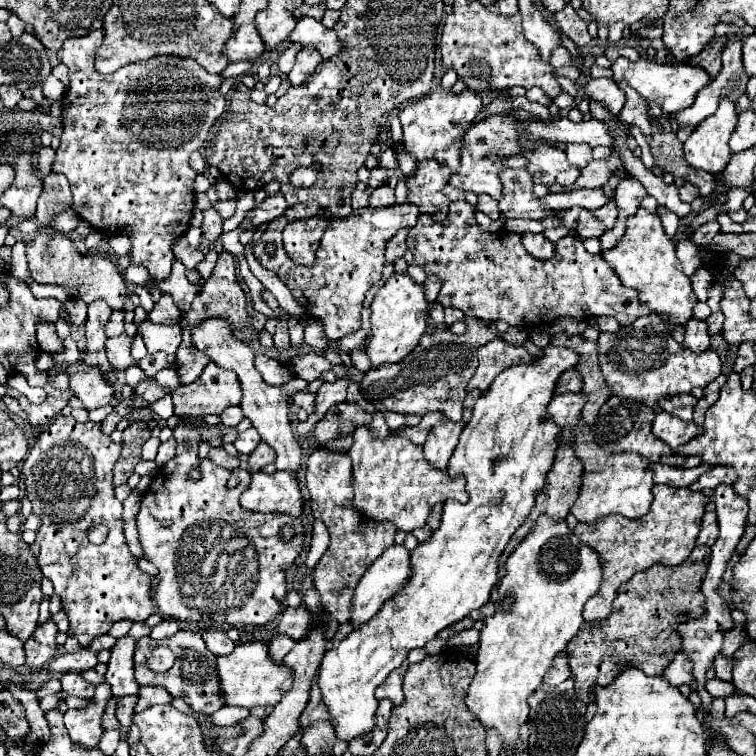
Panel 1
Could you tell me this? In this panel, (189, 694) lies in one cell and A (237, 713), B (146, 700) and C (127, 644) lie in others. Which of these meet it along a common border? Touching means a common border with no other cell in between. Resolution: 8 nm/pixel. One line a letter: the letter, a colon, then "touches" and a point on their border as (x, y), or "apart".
A: touches (216, 710)
B: touches (160, 687)
C: touches (133, 660)

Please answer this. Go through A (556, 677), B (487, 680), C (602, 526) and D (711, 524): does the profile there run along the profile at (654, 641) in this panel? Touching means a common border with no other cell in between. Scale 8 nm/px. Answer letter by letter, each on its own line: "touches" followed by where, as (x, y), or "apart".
A: touches (568, 664)
B: touches (574, 636)
C: touches (629, 580)
D: touches (704, 544)

